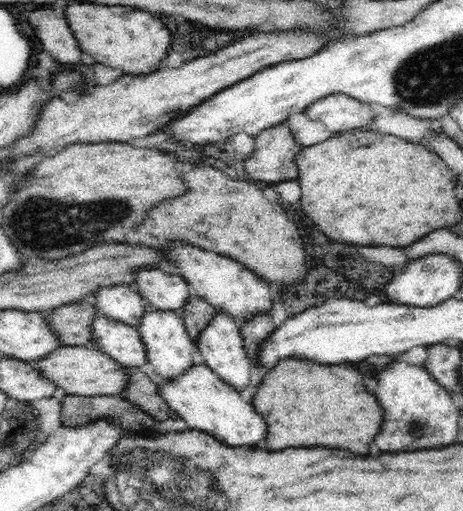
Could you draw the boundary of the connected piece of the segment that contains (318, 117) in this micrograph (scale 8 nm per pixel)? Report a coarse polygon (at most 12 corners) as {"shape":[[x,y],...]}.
{"shape":[[343,94],[304,112],[334,134],[368,129],[370,104]]}

